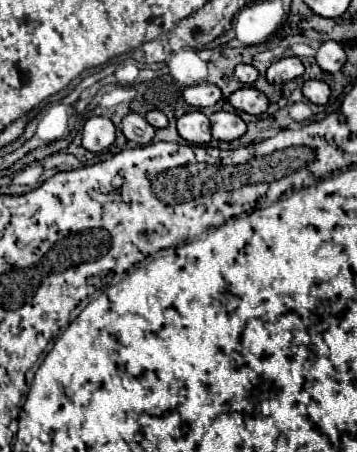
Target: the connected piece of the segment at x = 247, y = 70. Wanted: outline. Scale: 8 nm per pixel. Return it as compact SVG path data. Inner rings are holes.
M241 63L241 65L237 65L235 67L235 77L241 81L241 83L245 83L245 85L251 85L255 79L257 79L257 69L253 67L253 65L245 65L245 63Z

